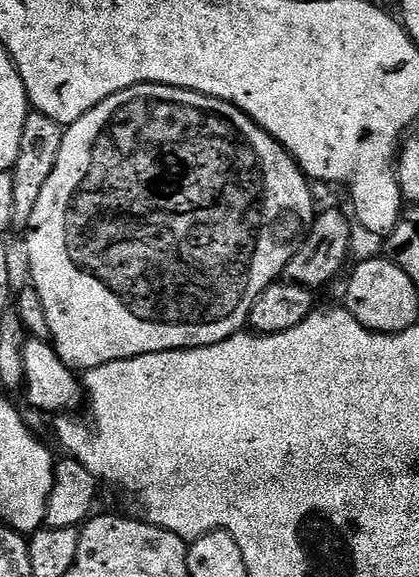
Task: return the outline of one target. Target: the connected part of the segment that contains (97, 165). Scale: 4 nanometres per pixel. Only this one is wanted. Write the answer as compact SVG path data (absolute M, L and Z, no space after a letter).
M141 83L135 87L124 89L112 97L108 97L100 105L96 105L84 117L80 117L75 123L69 124L62 132L62 144L60 145L60 157L56 157L56 169L52 169L52 177L48 177L43 191L40 192L40 201L36 201L36 209L32 209L30 226L25 232L26 255L30 258L30 275L32 286L40 293L40 301L44 301L44 313L48 313L48 329L50 339L54 344L56 353L64 361L64 365L74 368L75 372L85 373L94 367L115 363L121 359L135 359L141 355L151 355L161 351L191 351L194 347L211 347L225 339L231 339L233 335L239 334L247 326L252 305L285 272L288 261L296 253L298 244L306 237L307 230L314 221L316 206L314 207L314 195L310 192L311 180L307 179L296 160L275 141L267 131L256 121L252 121L236 105L228 101L220 101L216 97L201 95L195 91L185 91L179 87L169 87L159 83Z

